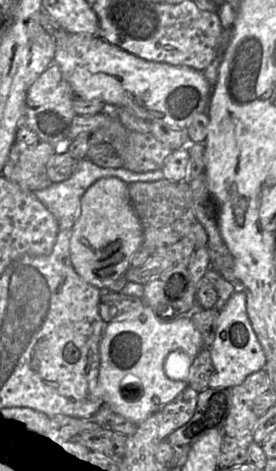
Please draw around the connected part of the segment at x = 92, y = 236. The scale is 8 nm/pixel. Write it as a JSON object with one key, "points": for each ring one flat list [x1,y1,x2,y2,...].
{"points":[[101,178,85,191,70,237,70,260,82,280,100,290,108,290,130,268,131,257,143,245,143,240,143,228,125,181]]}

